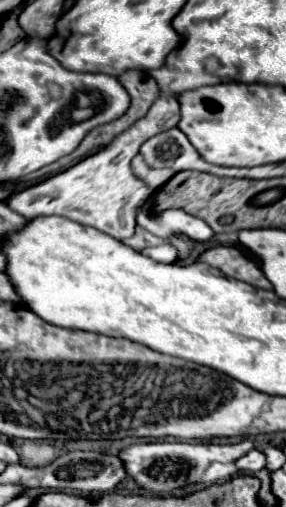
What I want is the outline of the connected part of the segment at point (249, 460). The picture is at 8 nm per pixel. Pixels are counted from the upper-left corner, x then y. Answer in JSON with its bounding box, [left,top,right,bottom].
[236,449,266,473]

